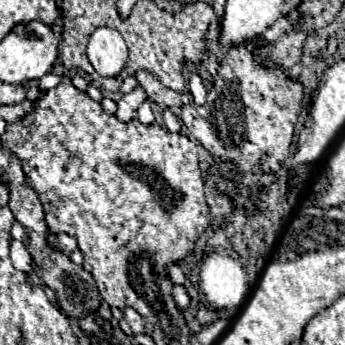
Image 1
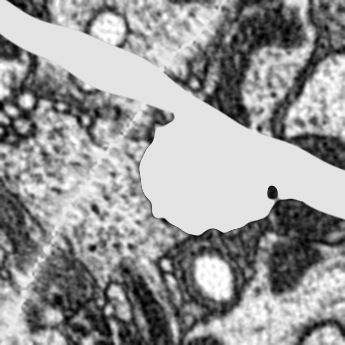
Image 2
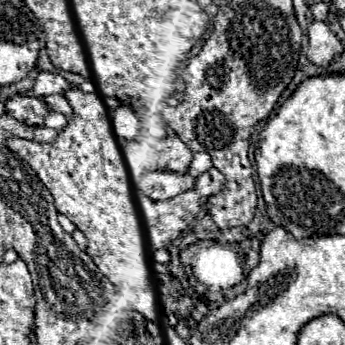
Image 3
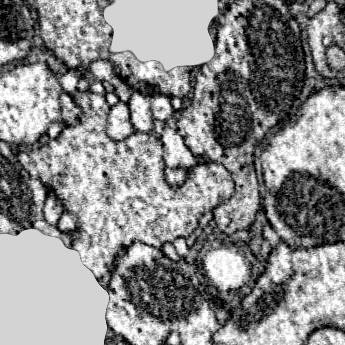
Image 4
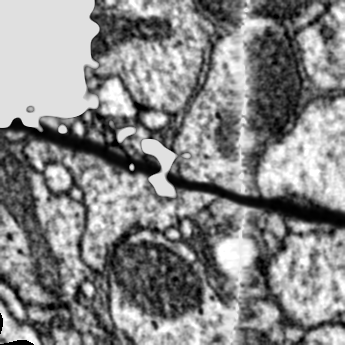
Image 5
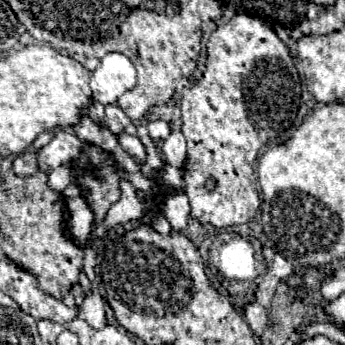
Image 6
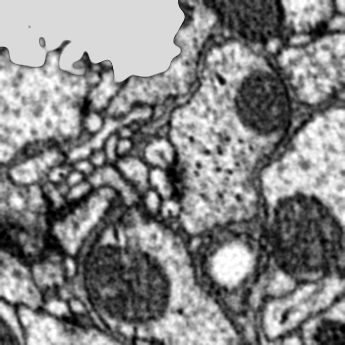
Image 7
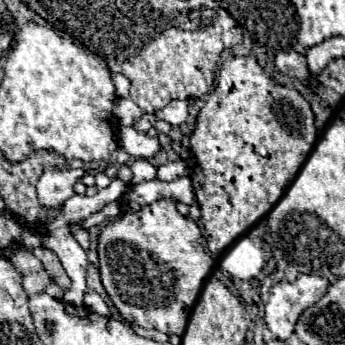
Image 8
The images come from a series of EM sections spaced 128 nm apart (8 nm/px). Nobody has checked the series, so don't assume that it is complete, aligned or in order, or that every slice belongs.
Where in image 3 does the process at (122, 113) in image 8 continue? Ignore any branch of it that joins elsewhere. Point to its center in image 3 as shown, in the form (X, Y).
(49, 83)

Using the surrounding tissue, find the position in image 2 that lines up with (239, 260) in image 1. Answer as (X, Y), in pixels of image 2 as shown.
(221, 261)

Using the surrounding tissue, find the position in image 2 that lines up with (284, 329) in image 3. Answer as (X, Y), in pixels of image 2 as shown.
(282, 343)

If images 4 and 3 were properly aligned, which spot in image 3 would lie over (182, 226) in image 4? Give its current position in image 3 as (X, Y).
(166, 230)

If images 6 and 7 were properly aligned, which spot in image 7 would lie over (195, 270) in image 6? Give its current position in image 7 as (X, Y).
(184, 280)

